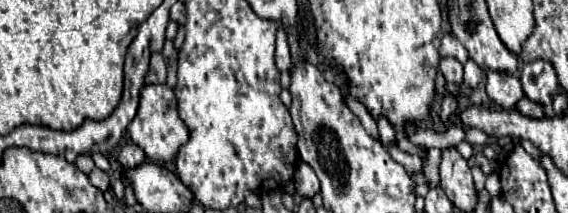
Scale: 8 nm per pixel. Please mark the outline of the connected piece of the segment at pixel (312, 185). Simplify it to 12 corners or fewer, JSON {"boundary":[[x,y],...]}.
{"boundary":[[307,163],[299,165],[295,193],[313,197],[319,179]]}

